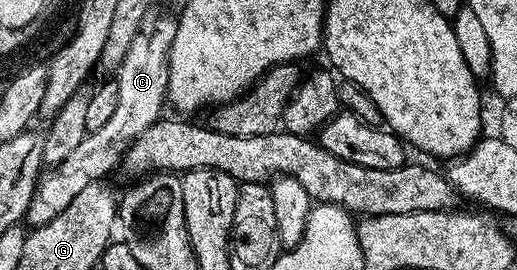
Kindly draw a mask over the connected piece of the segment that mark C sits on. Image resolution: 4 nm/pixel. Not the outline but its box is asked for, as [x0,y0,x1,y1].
[27,16,177,228]

